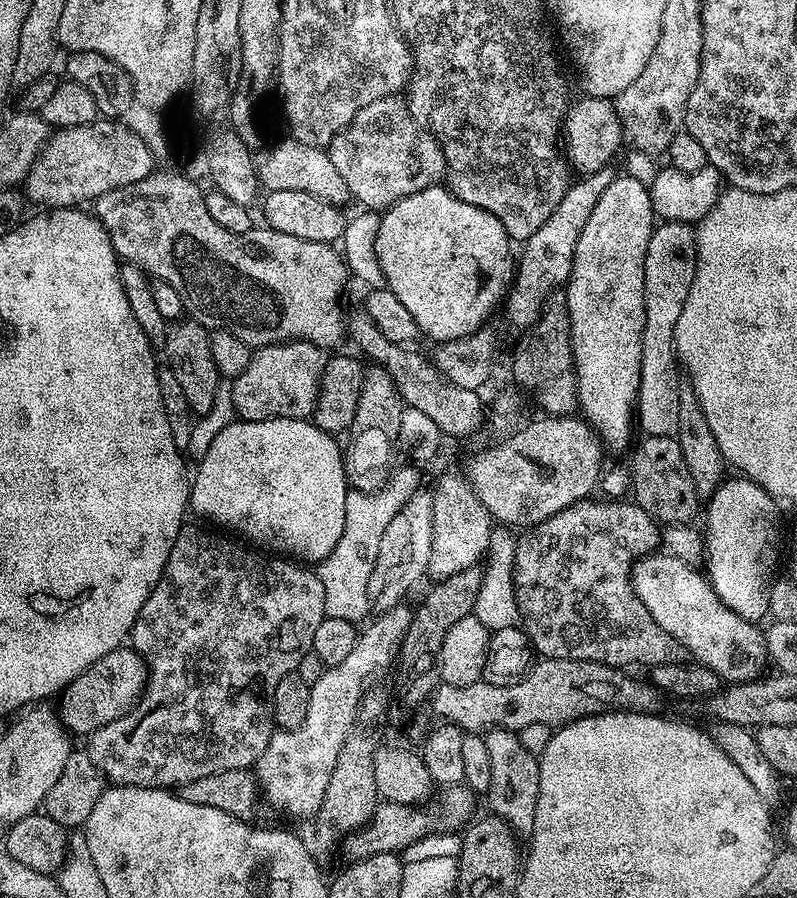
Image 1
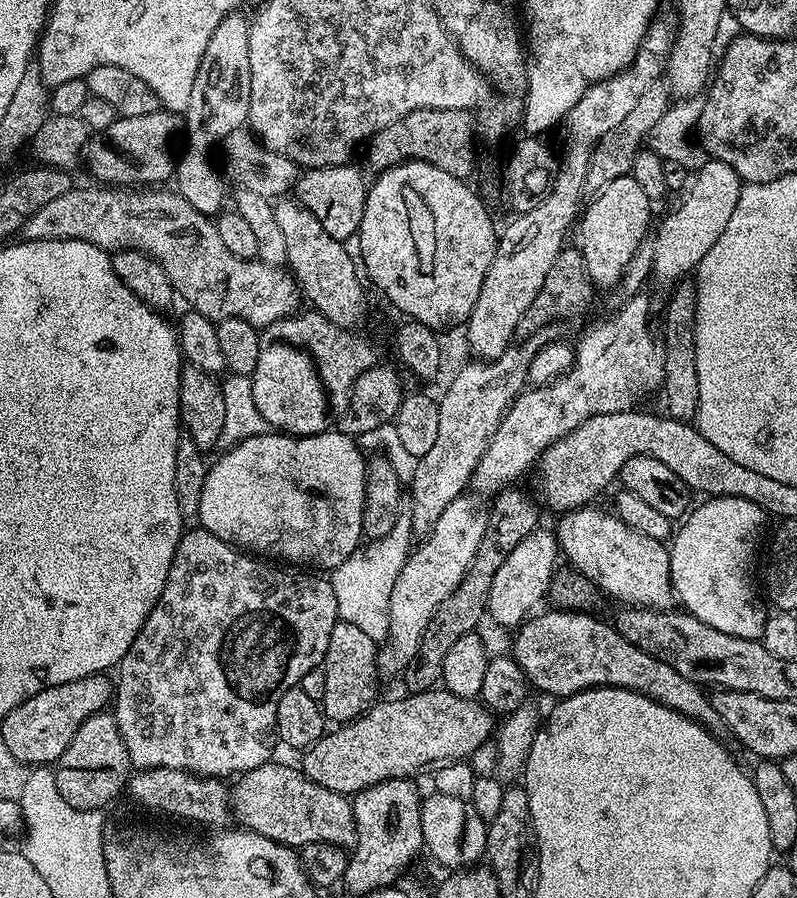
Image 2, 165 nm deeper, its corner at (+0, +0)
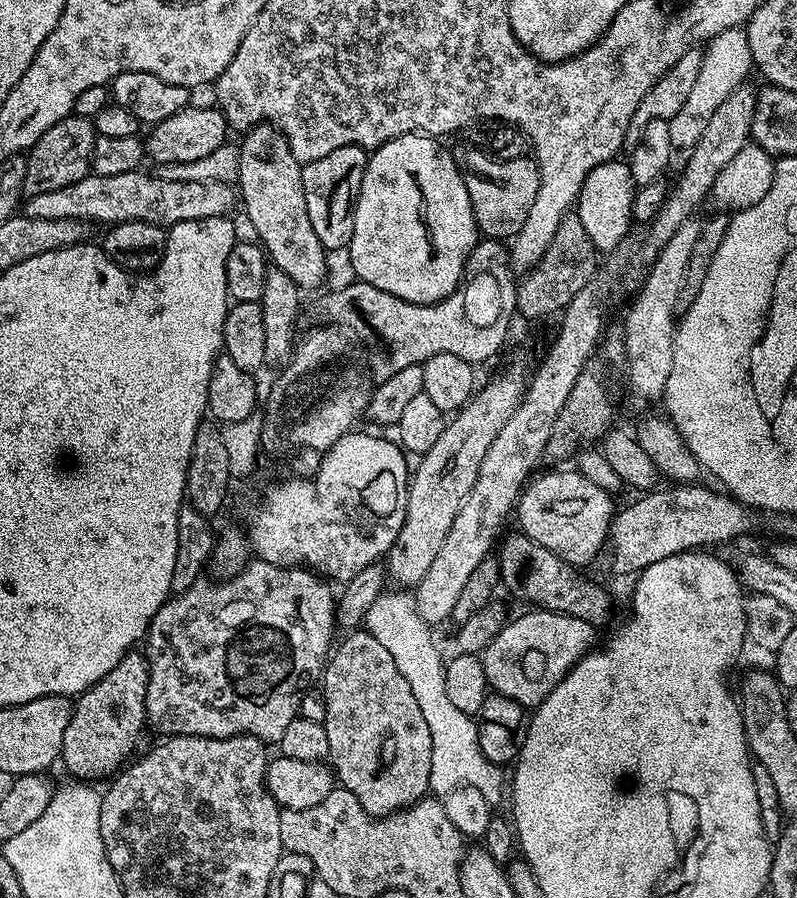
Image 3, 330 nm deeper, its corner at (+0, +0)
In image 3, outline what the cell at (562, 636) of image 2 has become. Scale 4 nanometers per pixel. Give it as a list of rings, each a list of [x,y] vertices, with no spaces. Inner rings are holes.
[[[528,610],[517,620],[508,620],[482,653],[489,689],[497,696],[518,702],[525,710],[535,709],[566,678],[578,661],[593,651],[597,629],[582,618],[564,612]]]

